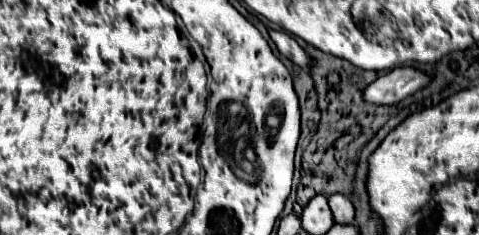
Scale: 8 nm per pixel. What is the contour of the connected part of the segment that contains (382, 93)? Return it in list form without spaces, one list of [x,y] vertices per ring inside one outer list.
[[[397,67],[391,73],[375,79],[363,93],[365,101],[377,105],[393,105],[401,99],[425,89],[431,77],[417,67]]]

